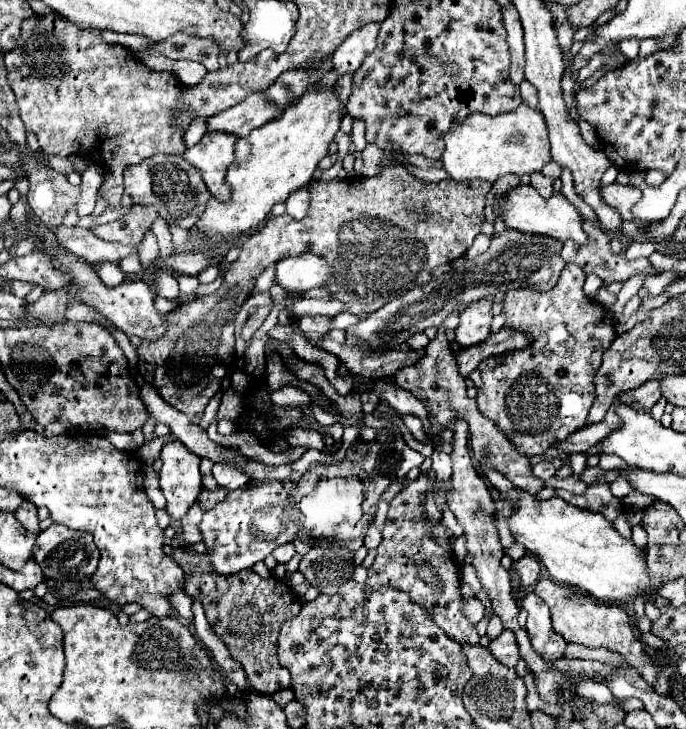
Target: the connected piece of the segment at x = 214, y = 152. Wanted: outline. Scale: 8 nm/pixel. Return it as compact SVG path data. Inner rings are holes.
M207 133L203 139L181 153L189 163L193 163L209 189L209 193L221 203L229 201L229 185L225 183L227 167L235 157L235 139L229 133Z

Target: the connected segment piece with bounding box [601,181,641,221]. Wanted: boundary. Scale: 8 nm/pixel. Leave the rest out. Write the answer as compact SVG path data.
M615 181L611 185L601 187L601 197L605 203L617 207L625 221L631 221L633 219L631 207L641 199L641 191L637 187L623 187Z

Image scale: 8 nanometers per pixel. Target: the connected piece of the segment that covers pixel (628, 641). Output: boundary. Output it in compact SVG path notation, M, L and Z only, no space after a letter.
M539 579L533 589L551 609L551 621L555 633L559 633L567 643L579 643L585 647L605 647L609 651L615 651L623 655L641 675L643 679L655 687L659 677L659 667L649 661L643 643L639 641L637 633L631 631L629 615L619 605L601 605L599 601L593 601L593 597L587 597L567 585L559 585L551 579Z

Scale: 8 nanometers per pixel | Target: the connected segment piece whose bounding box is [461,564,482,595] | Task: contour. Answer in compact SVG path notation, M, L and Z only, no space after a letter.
M464 564L462 567L462 582L470 585L474 595L482 588L480 580L477 577L475 568L471 564Z

